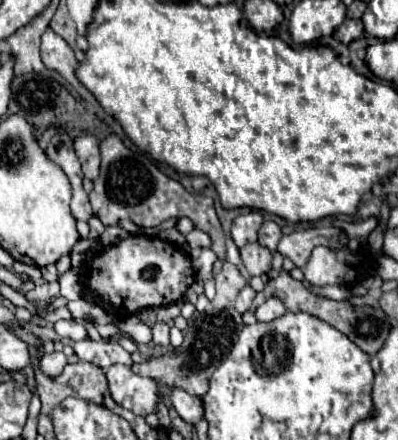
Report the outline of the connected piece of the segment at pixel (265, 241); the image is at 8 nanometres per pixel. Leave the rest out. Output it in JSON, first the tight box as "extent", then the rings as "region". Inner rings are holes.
{"extent":[258,221,282,253],"region":[[[264,221],[260,231],[258,231],[258,243],[262,247],[268,247],[272,253],[276,251],[278,247],[278,241],[282,237],[282,231],[280,231],[280,225],[276,225],[274,221]]]}

